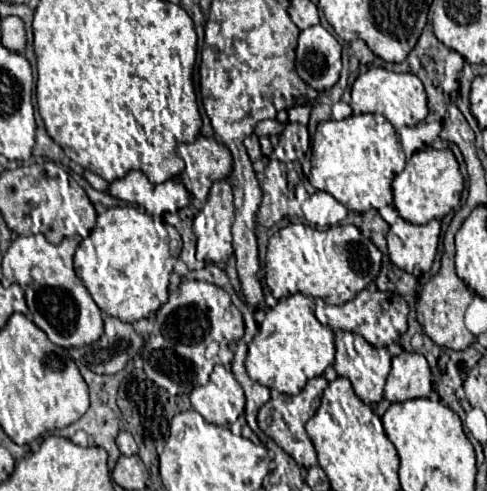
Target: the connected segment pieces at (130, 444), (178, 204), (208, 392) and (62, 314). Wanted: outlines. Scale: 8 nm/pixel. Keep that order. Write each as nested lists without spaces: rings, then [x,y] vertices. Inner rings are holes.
[[[122,430],[122,432],[118,434],[116,442],[118,442],[118,448],[120,448],[120,452],[122,452],[124,456],[132,456],[132,454],[138,454],[138,446],[136,446],[136,442],[134,442],[132,434],[128,434],[126,430]]]
[[[130,170],[124,178],[114,180],[110,184],[110,194],[130,204],[136,202],[136,206],[144,208],[152,216],[176,212],[192,204],[192,194],[188,194],[188,188],[180,178],[152,184],[140,170]]]
[[[214,366],[208,384],[196,386],[190,394],[192,408],[218,426],[230,426],[244,412],[244,392],[238,380],[224,366]]]
[[[42,234],[18,236],[2,258],[2,286],[20,284],[26,296],[28,310],[38,328],[42,328],[48,338],[62,348],[78,348],[96,342],[104,332],[102,312],[86,290],[84,282],[76,276],[72,258],[78,242],[64,238],[60,244],[50,244]]]

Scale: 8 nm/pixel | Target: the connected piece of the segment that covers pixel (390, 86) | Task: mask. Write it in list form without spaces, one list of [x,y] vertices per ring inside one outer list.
[[[370,68],[366,74],[360,74],[356,78],[356,82],[351,86],[350,106],[354,110],[354,114],[382,114],[396,130],[402,126],[416,126],[420,124],[426,116],[428,116],[428,104],[426,104],[426,92],[424,92],[424,84],[416,74],[398,74],[398,72],[390,72],[386,68]]]

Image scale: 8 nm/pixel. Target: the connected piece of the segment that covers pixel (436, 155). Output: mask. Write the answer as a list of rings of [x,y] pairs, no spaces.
[[[424,148],[418,150],[408,162],[402,174],[392,182],[394,190],[394,206],[398,214],[412,224],[426,224],[432,218],[444,218],[450,210],[460,204],[460,194],[464,188],[464,178],[460,172],[460,164],[452,150],[436,150]]]

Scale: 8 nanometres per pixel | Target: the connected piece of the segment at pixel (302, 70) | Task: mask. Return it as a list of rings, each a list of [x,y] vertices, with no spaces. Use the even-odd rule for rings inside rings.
[[[320,24],[302,30],[296,50],[296,70],[300,78],[320,92],[332,88],[342,68],[340,52],[338,40]]]

